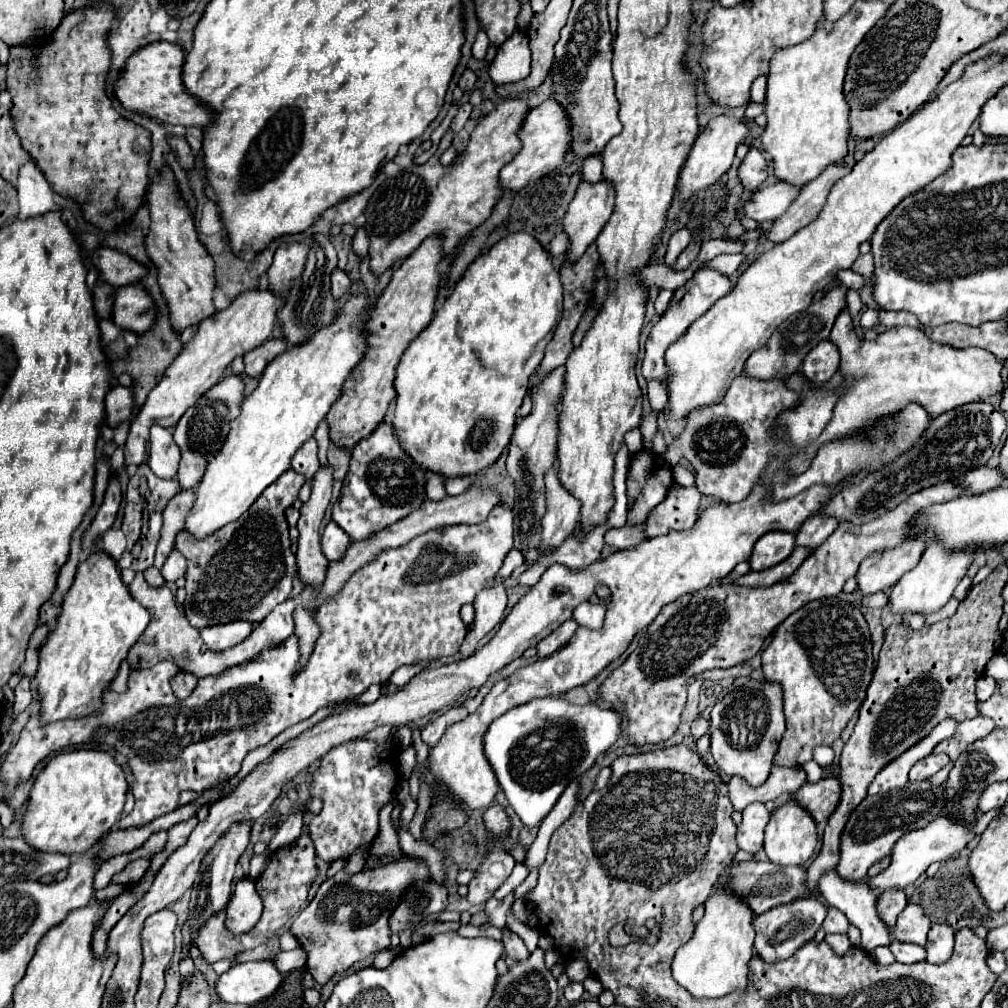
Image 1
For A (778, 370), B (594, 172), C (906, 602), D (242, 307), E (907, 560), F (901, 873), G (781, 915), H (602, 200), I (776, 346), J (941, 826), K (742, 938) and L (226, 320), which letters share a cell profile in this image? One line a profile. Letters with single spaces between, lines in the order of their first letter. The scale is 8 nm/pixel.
A I
B
C
D L
E
F J
G
H
K

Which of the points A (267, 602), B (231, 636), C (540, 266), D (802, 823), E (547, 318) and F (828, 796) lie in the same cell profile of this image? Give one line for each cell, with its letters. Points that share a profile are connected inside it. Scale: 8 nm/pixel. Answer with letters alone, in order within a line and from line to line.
A
B
C E
D
F

